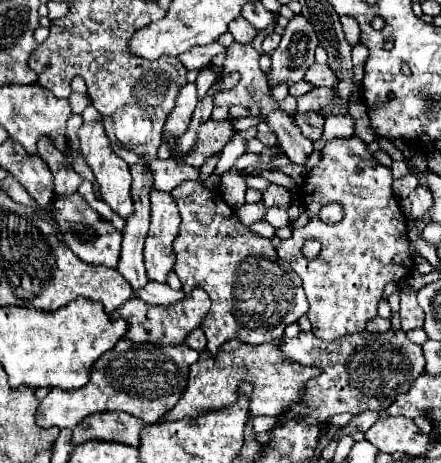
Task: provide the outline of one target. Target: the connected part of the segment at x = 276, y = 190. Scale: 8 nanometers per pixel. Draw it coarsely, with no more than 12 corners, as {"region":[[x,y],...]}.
{"region":[[271,184],[263,192],[267,208],[289,208],[291,194],[287,188]]}

